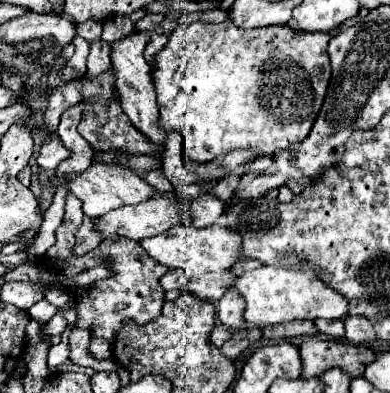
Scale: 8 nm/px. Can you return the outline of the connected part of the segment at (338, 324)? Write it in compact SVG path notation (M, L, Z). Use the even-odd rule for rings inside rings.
M316 319L314 321L318 331L324 333L324 335L330 335L330 337L336 337L336 339L344 339L344 323L342 321L324 321L324 319Z

